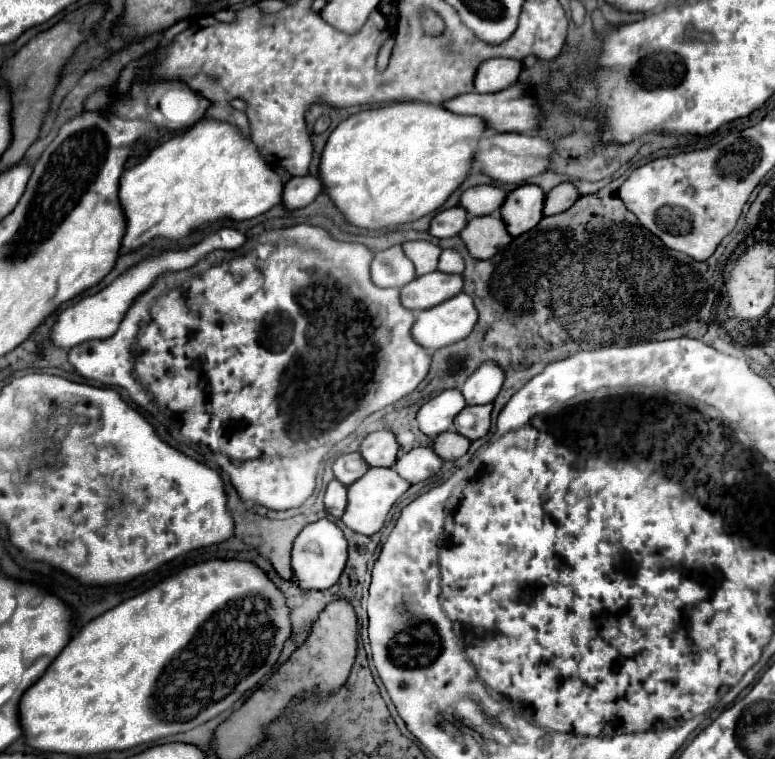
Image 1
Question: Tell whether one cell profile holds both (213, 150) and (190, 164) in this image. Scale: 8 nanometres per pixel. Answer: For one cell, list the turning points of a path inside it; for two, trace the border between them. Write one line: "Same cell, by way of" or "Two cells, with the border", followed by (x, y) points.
Same cell, by way of (199, 148)

